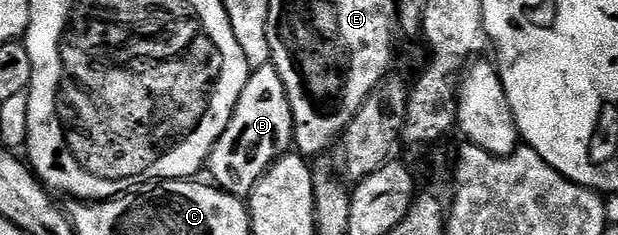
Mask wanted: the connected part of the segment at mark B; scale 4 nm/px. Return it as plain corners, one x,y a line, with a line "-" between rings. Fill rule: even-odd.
262,65
245,83
245,91
241,91
241,99
229,119
229,127
225,127
225,135
217,139
211,149
211,158
205,162
206,168
211,168
210,180
226,193
246,199
267,168
292,148
294,140
293,111
281,83
281,75
277,75
274,65

